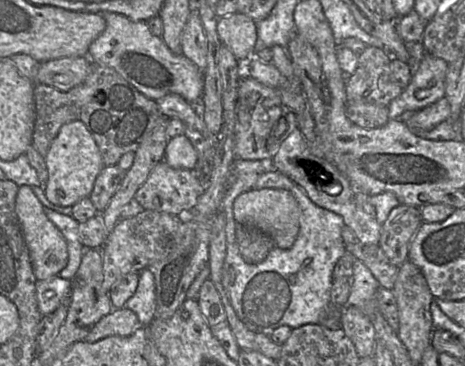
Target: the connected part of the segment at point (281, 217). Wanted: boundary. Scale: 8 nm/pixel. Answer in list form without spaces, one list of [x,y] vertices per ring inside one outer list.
[[[250,189],[238,195],[233,203],[234,219],[267,234],[275,247],[286,250],[295,242],[300,229],[300,207],[295,197],[284,189]]]

